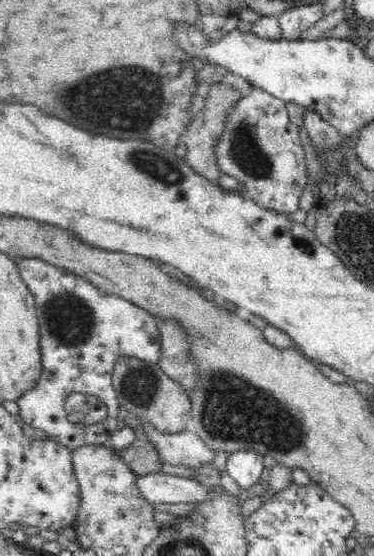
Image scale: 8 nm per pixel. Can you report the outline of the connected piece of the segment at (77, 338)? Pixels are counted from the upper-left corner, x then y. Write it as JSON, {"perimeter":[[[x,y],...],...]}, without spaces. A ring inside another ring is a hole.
{"perimeter":[[[16,258],[21,279],[35,297],[37,316],[40,325],[41,361],[43,370],[41,378],[35,383],[35,388],[27,390],[25,396],[19,396],[16,404],[20,410],[20,417],[33,428],[47,433],[49,439],[70,448],[72,451],[87,444],[109,444],[113,432],[121,425],[119,421],[120,404],[116,391],[112,386],[112,375],[115,364],[121,356],[134,357],[149,364],[159,363],[161,360],[161,333],[157,329],[157,322],[145,309],[106,291],[98,289],[88,280],[58,266],[35,258]],[[74,393],[95,396],[104,407],[104,417],[97,423],[76,425],[66,416],[65,400]]]}

